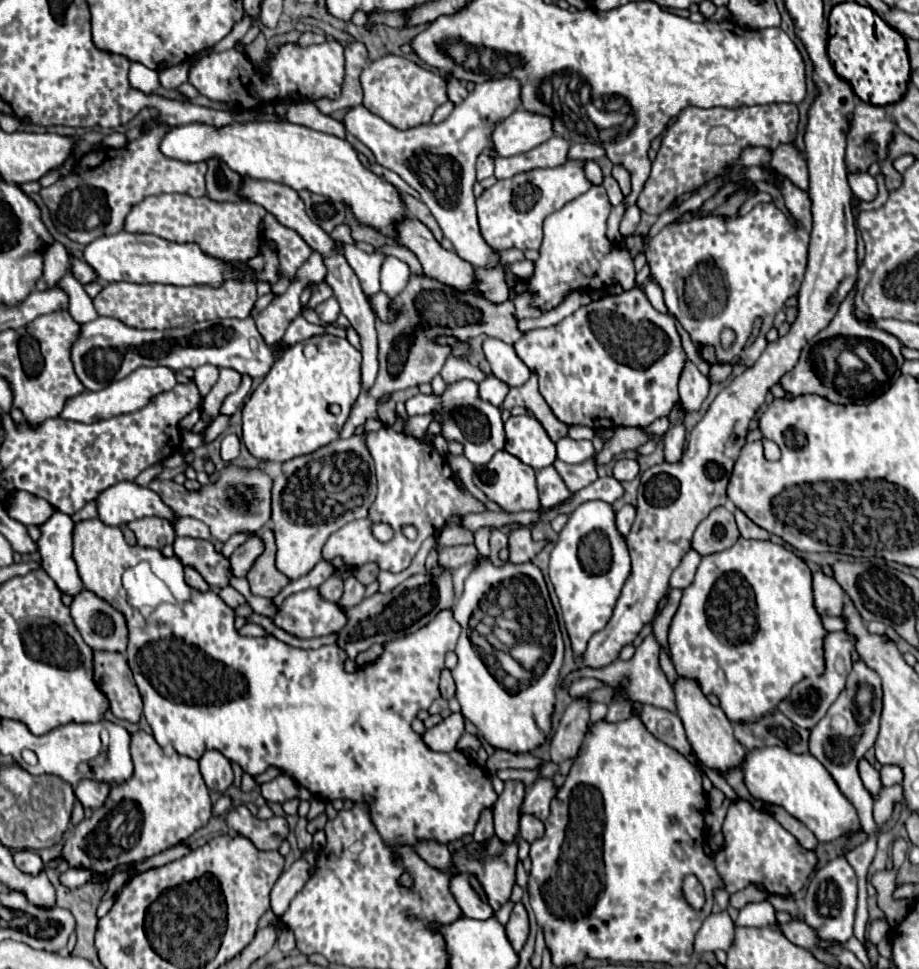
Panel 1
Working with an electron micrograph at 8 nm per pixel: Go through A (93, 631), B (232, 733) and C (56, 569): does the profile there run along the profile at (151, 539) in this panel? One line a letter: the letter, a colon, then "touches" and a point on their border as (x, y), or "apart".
A: apart
B: touches (148, 547)
C: apart

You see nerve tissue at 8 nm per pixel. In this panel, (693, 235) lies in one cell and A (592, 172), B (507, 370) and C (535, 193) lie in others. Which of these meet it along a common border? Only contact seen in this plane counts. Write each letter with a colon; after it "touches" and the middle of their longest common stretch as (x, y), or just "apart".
A: apart
B: apart
C: apart

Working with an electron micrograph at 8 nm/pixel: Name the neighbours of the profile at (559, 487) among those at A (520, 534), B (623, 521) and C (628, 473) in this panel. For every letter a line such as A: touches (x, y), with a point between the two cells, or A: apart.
A: apart
B: apart
C: apart

